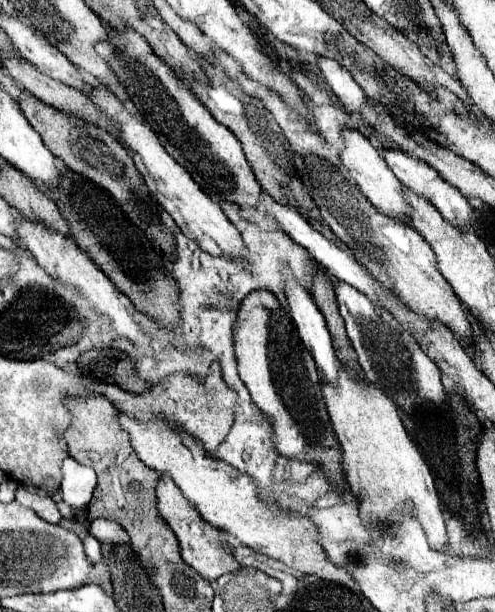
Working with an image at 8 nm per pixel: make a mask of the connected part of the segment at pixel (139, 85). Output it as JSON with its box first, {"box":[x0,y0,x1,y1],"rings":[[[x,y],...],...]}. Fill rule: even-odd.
{"box":[97,29,263,207],"rings":[[[109,29],[109,43],[99,43],[97,51],[109,61],[131,101],[145,117],[145,123],[159,135],[159,141],[167,153],[187,169],[187,173],[205,193],[239,207],[259,207],[263,189],[257,183],[249,161],[245,159],[241,143],[227,127],[213,119],[207,107],[183,81],[153,55],[143,37],[133,31]]]}

